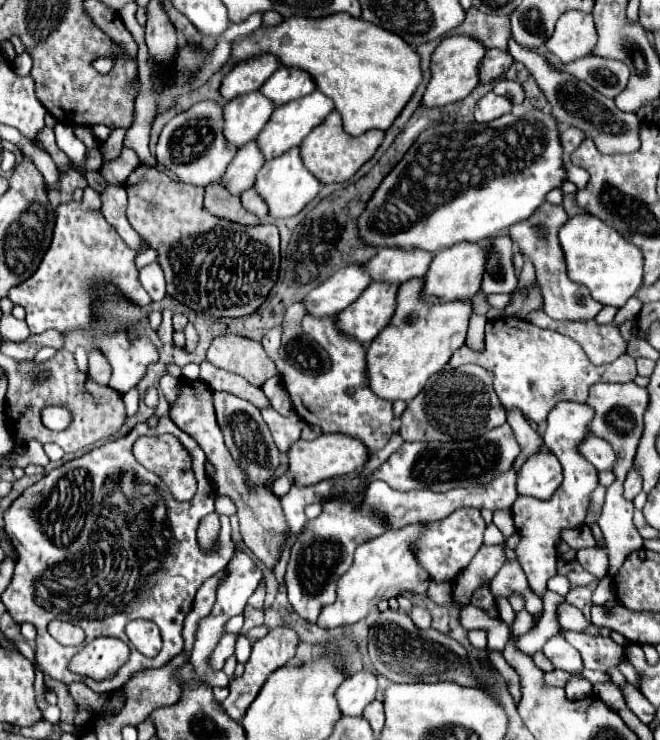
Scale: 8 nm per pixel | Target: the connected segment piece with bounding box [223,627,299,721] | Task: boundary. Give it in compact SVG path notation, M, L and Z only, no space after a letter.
M275 627L275 629L271 629L265 637L257 639L257 641L253 643L251 657L249 657L249 661L245 663L245 673L243 673L241 677L237 677L237 679L231 681L231 693L229 693L229 697L223 701L223 709L225 709L225 713L227 713L231 719L235 719L235 721L241 721L241 719L243 719L247 707L253 703L253 699L255 699L257 693L261 691L261 687L263 687L263 683L267 681L267 677L269 677L275 669L283 667L289 659L293 659L295 651L297 651L297 643L299 643L299 637L297 637L297 633L295 633L293 629L289 629L289 627Z

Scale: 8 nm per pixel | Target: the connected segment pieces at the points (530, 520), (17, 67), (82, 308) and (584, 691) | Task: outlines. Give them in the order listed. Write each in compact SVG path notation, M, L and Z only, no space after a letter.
M559 403L547 417L547 429L543 433L545 447L555 453L563 467L563 483L555 491L549 501L537 501L531 497L517 497L513 503L513 519L519 533L519 543L515 547L515 555L519 565L523 567L529 587L541 595L547 587L547 579L557 573L557 551L555 543L559 539L559 529L579 527L585 521L589 495L599 485L595 467L583 459L579 453L579 443L587 437L587 425L593 419L593 409L585 403Z
M27 52L18 55L13 63L14 71L17 75L29 75L32 68L32 59Z
M87 187L81 203L73 201L59 205L53 241L39 269L27 281L11 287L7 297L11 303L21 305L27 311L27 325L31 333L43 333L47 329L57 329L61 333L91 329L95 321L91 309L95 301L95 283L113 283L127 299L141 307L151 303L151 297L139 283L139 271L135 267L135 257L139 253L141 251L131 249L105 221L101 215L100 194Z
M575 677L567 689L565 689L566 696L571 700L578 700L587 697L592 693L592 685L589 681L585 681L583 677Z

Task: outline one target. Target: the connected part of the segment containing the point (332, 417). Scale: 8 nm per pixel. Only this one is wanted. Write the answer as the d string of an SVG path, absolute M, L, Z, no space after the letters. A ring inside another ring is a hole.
M305 315L301 321L301 329L311 335L331 357L331 371L327 375L319 375L314 371L299 371L293 365L287 365L279 357L279 345L283 335L283 325L273 327L261 341L265 347L265 353L275 361L277 373L285 383L285 389L289 391L295 411L301 419L305 419L311 425L319 425L323 433L343 433L361 439L371 453L385 447L389 437L393 435L393 403L383 401L381 397L375 397L371 393L369 381L367 381L367 365L365 365L365 345L359 341L353 341L353 337L341 333L335 327L337 317L311 317ZM353 387L355 395L347 395L347 389Z

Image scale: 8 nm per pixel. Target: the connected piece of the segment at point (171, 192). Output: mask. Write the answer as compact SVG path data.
M139 165L123 187L129 195L127 217L131 227L159 253L159 265L163 267L167 279L167 295L177 297L193 311L209 313L211 317L245 317L261 307L277 283L281 269L279 231L275 225L243 227L239 223L215 217L203 207L203 187L175 183L157 167Z

